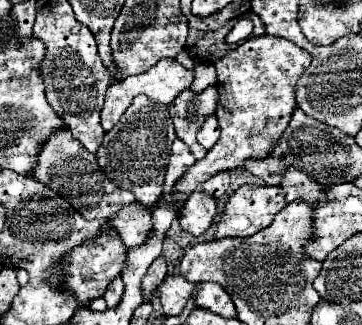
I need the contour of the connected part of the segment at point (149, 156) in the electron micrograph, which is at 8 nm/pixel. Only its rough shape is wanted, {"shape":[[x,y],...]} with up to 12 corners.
{"shape":[[135,96],[97,150],[137,202],[159,200],[175,140],[169,108]]}

